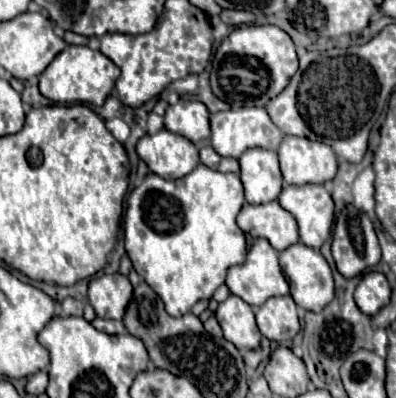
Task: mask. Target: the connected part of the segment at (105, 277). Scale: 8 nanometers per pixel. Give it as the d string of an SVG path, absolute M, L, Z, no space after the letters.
M102 274L90 280L88 300L100 318L122 320L132 298L132 284L122 274Z

